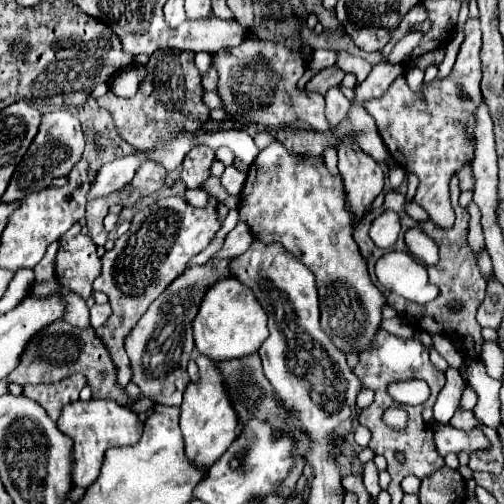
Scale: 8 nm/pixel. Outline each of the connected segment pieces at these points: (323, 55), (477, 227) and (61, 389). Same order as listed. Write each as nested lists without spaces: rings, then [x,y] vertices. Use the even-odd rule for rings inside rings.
[[[317,49],[315,55],[313,55],[313,59],[311,59],[311,63],[307,65],[303,77],[297,81],[297,89],[303,91],[305,83],[307,83],[313,75],[317,75],[321,69],[327,69],[327,67],[331,67],[331,65],[335,65],[335,63],[337,63],[337,51],[333,51],[333,49]]]
[[[471,203],[469,207],[471,213],[471,223],[469,223],[469,245],[475,251],[475,255],[479,255],[481,251],[485,251],[485,239],[483,239],[483,231],[481,231],[481,211],[475,203]]]
[[[71,375],[65,377],[65,381],[59,383],[47,383],[47,385],[25,385],[23,395],[37,401],[47,415],[57,421],[61,415],[61,409],[67,403],[73,403],[79,399],[79,391],[87,385],[87,379],[83,375]]]

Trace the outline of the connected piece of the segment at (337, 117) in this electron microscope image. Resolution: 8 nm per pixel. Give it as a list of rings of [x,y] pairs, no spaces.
[[[329,89],[325,95],[325,101],[327,101],[327,109],[325,109],[327,121],[329,121],[331,129],[337,129],[337,125],[341,121],[345,121],[347,111],[351,107],[351,101],[347,101],[339,89]]]

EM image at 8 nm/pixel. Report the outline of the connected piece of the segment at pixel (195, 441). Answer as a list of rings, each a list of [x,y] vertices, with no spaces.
[[[203,355],[197,357],[195,363],[199,367],[199,381],[191,381],[183,395],[181,431],[185,437],[187,457],[195,465],[211,467],[237,437],[239,419],[231,403],[231,397],[225,391],[225,385],[221,385],[221,371],[217,371],[217,365],[209,357],[203,357]]]

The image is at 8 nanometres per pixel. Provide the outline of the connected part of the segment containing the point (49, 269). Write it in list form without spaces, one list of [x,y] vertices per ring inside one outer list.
[[[51,243],[47,247],[45,257],[35,267],[35,283],[43,283],[43,281],[55,279],[55,255],[57,255],[57,243]]]

